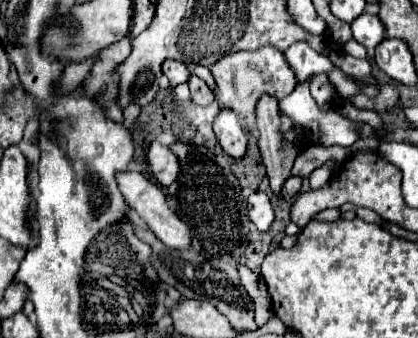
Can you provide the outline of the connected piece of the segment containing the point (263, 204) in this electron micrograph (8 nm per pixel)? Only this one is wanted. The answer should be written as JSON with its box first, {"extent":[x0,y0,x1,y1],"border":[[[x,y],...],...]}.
{"extent":[247,192,273,232],"border":[[[253,192],[247,198],[247,210],[249,210],[249,220],[257,226],[259,232],[265,232],[271,222],[273,222],[273,206],[267,194],[263,192]]]}

